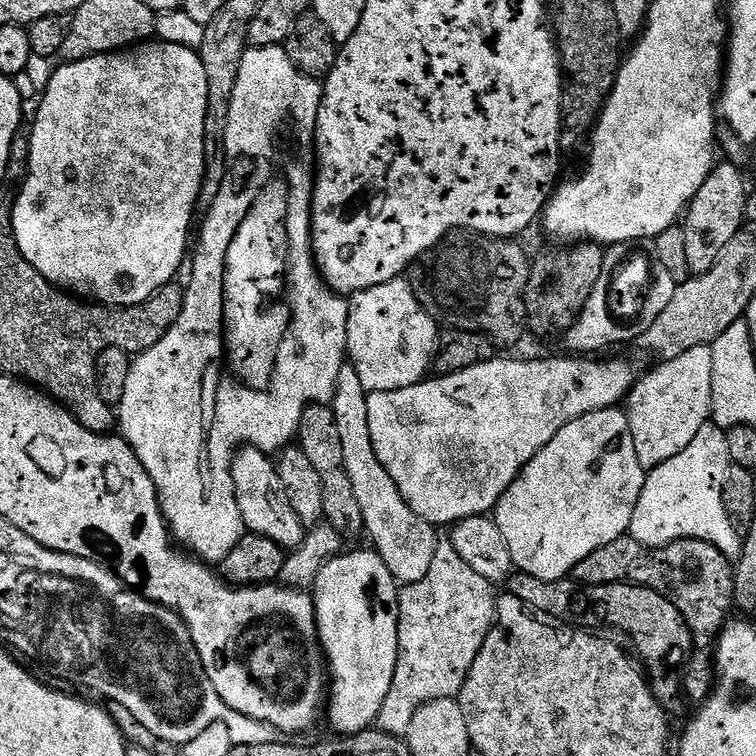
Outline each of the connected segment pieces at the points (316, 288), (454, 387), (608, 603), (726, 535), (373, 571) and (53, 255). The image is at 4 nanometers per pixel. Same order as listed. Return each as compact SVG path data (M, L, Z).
M282 46L275 48L249 47L238 70L238 82L234 86L234 98L230 102L230 114L226 122L226 134L222 141L222 156L228 159L228 169L220 180L220 189L208 208L208 217L200 228L200 241L195 241L190 256L192 277L186 283L182 314L178 322L150 350L139 353L133 359L130 378L126 378L126 394L118 406L118 432L134 450L138 462L150 474L160 499L160 509L168 524L169 533L181 549L187 550L195 559L209 565L220 561L234 550L236 543L245 534L242 514L234 494L232 458L241 446L261 448L269 454L279 453L297 439L304 409L311 404L331 405L334 390L338 386L338 370L346 363L348 355L348 300L328 287L316 268L312 256L312 186L314 183L314 149L316 147L316 119L320 99L324 97L321 81L302 74L290 62L288 52Z
M575 355L552 356L549 360L503 360L497 358L490 362L482 362L478 366L470 366L470 370L458 370L458 374L449 376L433 375L414 386L406 386L402 390L386 390L385 392L368 393L370 406L370 442L374 442L374 454L378 454L378 462L386 466L386 474L394 478L394 486L398 486L398 494L406 500L406 506L418 514L418 518L426 518L426 522L437 526L451 526L458 520L489 515L496 504L504 497L506 490L520 477L520 471L528 465L530 458L542 450L571 420L582 418L586 414L594 414L598 410L615 408L627 397L632 387L638 383L636 368L628 360L600 360L604 358L577 358Z
M519 570L513 571L508 577L506 588L514 598L520 600L525 609L549 621L585 630L596 630L599 629L599 624L605 624L608 628L617 628L618 631L625 632L640 655L639 663L646 669L647 679L651 681L652 691L655 692L657 700L666 706L669 713L675 714L679 710L680 704L676 699L681 699L682 696L682 673L685 671L688 657L692 655L693 647L692 631L686 626L682 614L678 614L674 602L662 598L662 594L640 584L577 584L571 578L543 580Z
M711 422L704 424L698 430L698 438L682 454L674 454L670 462L662 462L662 466L645 475L642 494L628 527L632 539L649 550L679 540L701 540L722 550L724 556L739 557L742 536L730 522L726 506L722 506L722 478L726 478L726 470L731 467L725 429Z
M345 551L326 562L314 585L316 630L330 677L326 720L328 716L333 733L340 736L366 732L376 724L398 660L400 588L380 555L367 551Z
M141 42L131 48L125 48L118 52L103 52L101 56L90 56L82 61L61 63L59 67L53 71L51 78L49 78L49 84L39 97L38 105L40 104L40 109L37 110L36 121L32 124L32 132L30 131L28 151L26 153L28 173L24 176L24 185L21 186L20 193L14 196L12 200L12 233L16 239L16 245L22 254L22 258L26 258L26 262L30 262L30 266L34 266L34 270L38 270L38 274L42 274L42 278L46 278L53 286L61 290L67 290L69 293L75 294L77 297L83 298L88 302L107 304L110 308L125 308L126 306L141 304L142 302L146 302L146 298L153 296L159 288L171 284L177 279L176 271L178 271L183 264L185 267L186 257L190 252L188 231L192 228L192 210L196 206L198 186L202 182L204 163L206 163L206 157L204 155L204 131L206 130L206 106L208 105L206 70L202 66L200 54L197 49L187 48L186 46L174 46L173 44L163 42Z

